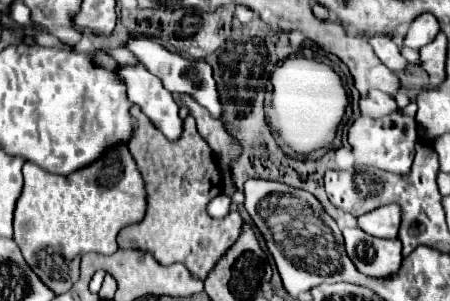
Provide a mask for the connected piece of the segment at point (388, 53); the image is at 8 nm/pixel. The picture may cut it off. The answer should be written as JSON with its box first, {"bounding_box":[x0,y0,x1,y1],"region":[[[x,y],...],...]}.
{"bounding_box":[369,32,407,72],"region":[[[377,32],[375,36],[371,36],[371,38],[369,38],[369,44],[373,46],[373,50],[375,50],[377,58],[379,58],[387,68],[391,68],[393,72],[399,72],[399,70],[403,70],[403,68],[405,68],[407,60],[401,56],[399,46],[391,40],[391,36]]]}

